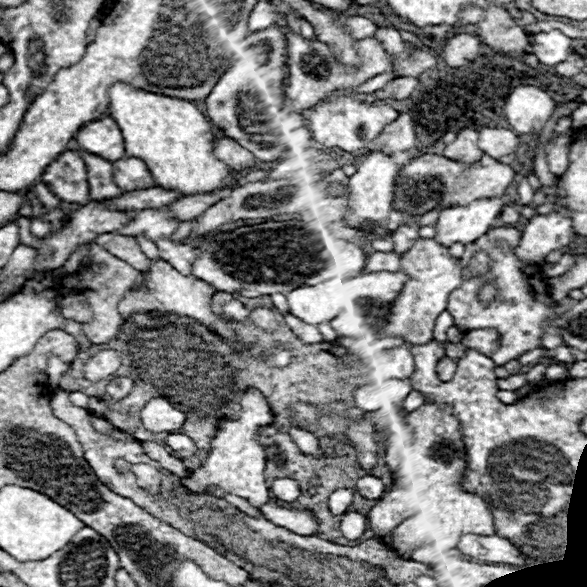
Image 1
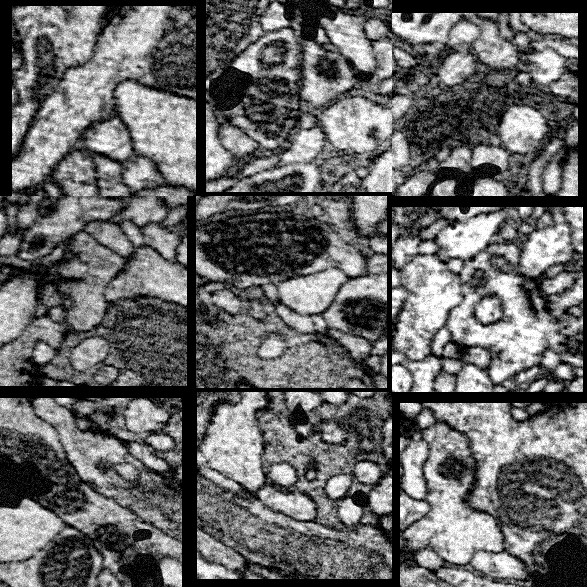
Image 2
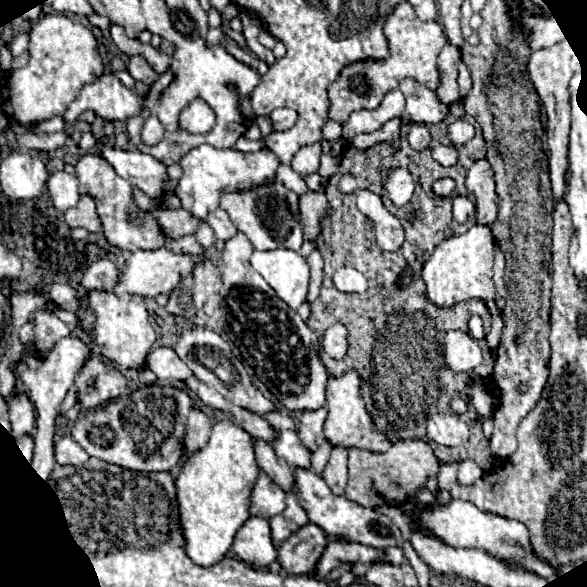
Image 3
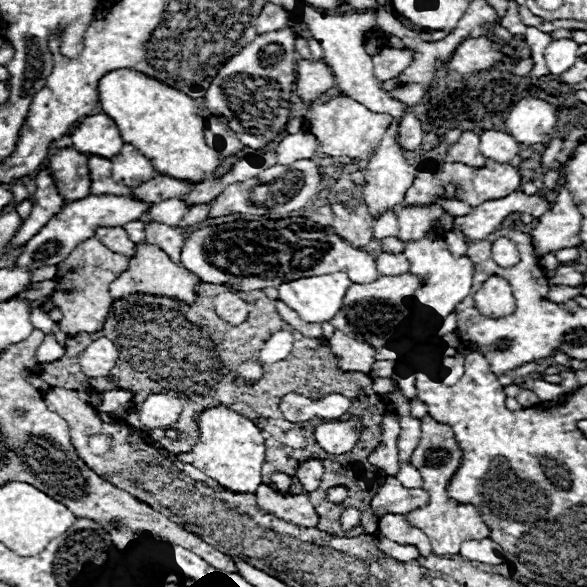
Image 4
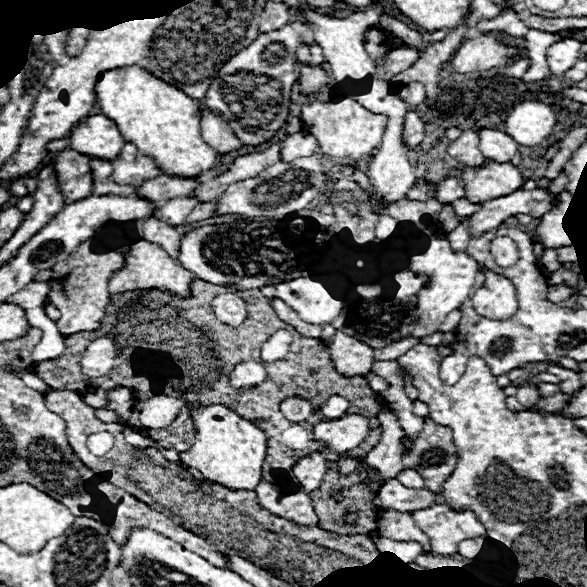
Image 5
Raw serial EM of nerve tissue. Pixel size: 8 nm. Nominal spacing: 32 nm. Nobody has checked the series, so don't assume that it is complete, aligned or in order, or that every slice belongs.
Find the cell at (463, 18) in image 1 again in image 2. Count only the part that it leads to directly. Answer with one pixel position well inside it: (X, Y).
(466, 31)

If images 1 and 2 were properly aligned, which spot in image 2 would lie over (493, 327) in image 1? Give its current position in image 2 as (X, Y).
(491, 344)

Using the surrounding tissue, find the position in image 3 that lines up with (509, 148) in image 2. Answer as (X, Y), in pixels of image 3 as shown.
(44, 178)

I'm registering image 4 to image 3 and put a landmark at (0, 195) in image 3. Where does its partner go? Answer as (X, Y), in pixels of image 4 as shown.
(526, 89)

